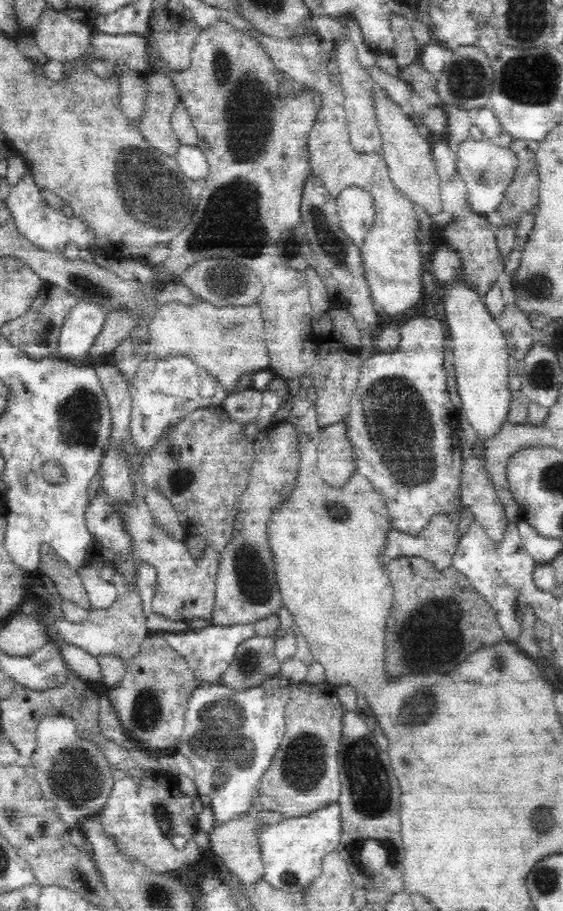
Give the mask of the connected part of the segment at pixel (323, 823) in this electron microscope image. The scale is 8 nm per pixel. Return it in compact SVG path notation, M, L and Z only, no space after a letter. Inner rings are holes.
M253 799L246 810L235 815L234 820L244 821L251 826L265 870L263 880L277 892L297 892L307 888L320 874L320 858L336 849L340 834L340 808L336 801L324 808L312 811L308 816L290 817L286 822L264 821L263 805Z

